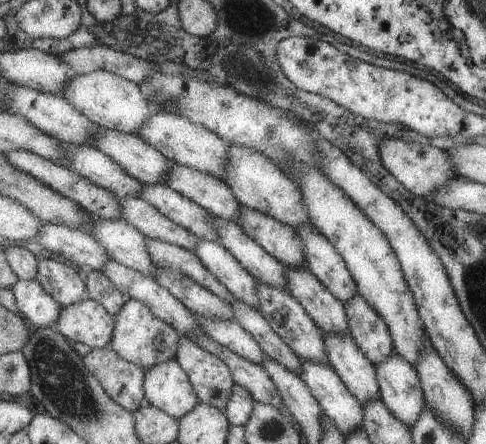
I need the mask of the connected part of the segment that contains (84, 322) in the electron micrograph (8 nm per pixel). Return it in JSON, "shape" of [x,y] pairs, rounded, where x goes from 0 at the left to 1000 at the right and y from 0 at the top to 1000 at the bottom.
{"shape":[[[175,671],[130,691],[113,739],[148,773],[169,770],[189,786],[220,784],[233,770],[239,716],[206,680]]]}

